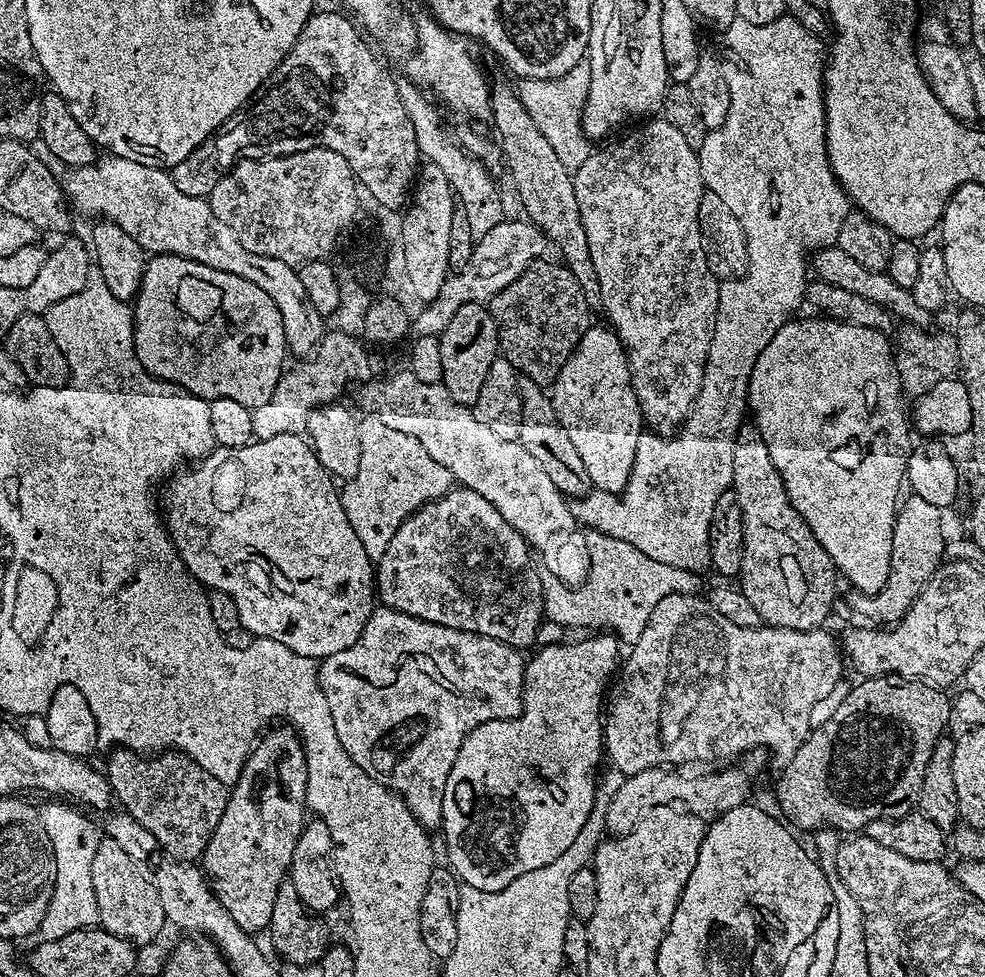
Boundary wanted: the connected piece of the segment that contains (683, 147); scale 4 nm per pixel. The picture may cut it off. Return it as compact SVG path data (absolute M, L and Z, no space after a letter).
M652 118L636 127L640 126L641 128L634 129L629 136L624 136L621 140L613 139L608 142L613 142L613 144L608 144L597 152L596 149L589 151L586 162L582 162L582 166L574 169L572 181L574 182L574 198L578 198L578 214L586 230L586 242L590 242L590 262L594 262L594 274L598 274L602 312L608 315L607 323L624 347L630 366L632 389L638 398L643 423L657 436L668 438L679 432L680 425L692 413L692 404L698 398L698 390L702 390L706 358L718 314L720 284L716 276L710 274L710 266L706 262L706 254L702 250L702 238L698 230L698 202L702 202L702 194L706 189L700 173L700 158L697 149L692 148L690 142L686 142L686 138L682 138L682 134L678 134L678 130L674 130L674 126L670 126L668 120Z

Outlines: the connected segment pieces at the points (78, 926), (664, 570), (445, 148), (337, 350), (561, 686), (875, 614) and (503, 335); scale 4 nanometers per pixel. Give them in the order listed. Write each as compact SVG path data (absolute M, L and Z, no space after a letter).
M60 802L64 804L48 804L45 808L39 809L40 817L42 818L42 826L46 826L46 834L50 834L50 846L54 850L54 858L56 859L56 881L54 882L54 894L50 898L50 906L46 910L46 918L42 918L40 923L40 931L38 933L40 940L57 940L58 938L66 938L66 934L74 934L74 930L82 930L83 928L90 928L100 923L100 915L98 914L98 902L94 898L94 878L92 877L92 863L94 862L94 850L98 843L98 828L91 824L85 813L79 807L73 806L68 802Z
M591 530L585 531L584 537L592 551L592 571L585 584L563 584L550 574L550 570L539 569L546 620L565 630L611 629L625 645L631 646L638 642L642 630L646 630L646 622L650 622L650 616L662 598L670 598L670 594L695 596L701 591L701 577L697 573L666 566L666 562L654 562L654 558L646 558L642 550L634 550L630 542Z
M397 79L396 89L399 101L402 102L402 106L406 106L406 114L410 114L410 123L414 126L414 138L418 138L420 155L425 161L438 166L442 174L446 174L446 182L450 182L455 199L462 206L462 210L466 210L466 219L470 222L473 237L482 237L506 218L500 192L494 185L488 184L492 176L484 169L485 165L475 157L469 156L458 143L457 137L455 140L444 129L440 114L436 110L437 105L425 95L419 84L408 80Z
M325 331L310 355L281 375L278 386L274 386L274 394L270 394L270 402L262 402L262 406L252 409L253 437L265 440L278 438L278 434L303 433L315 408L339 401L347 384L371 381L377 375L376 360L367 347L363 339L355 340L348 332Z
M588 634L585 640L576 640L573 644L559 642L541 647L540 656L548 660L548 664L540 664L531 669L530 679L526 684L526 711L512 720L491 720L474 730L462 742L462 750L458 750L458 758L454 758L454 766L450 766L450 778L446 778L446 794L442 798L442 833L444 844L448 847L448 860L453 872L463 883L474 886L483 892L497 892L503 888L511 888L512 883L522 874L530 874L532 870L542 870L542 866L550 866L554 858L558 858L571 846L574 838L582 834L582 826L586 826L591 807L594 806L600 756L605 755L604 750L604 720L602 719L602 705L605 703L604 691L608 688L608 679L617 675L618 665L622 660L620 648L622 644L612 634Z
M909 495L899 507L899 510L896 513L896 522L894 528L894 543L891 547L891 562L890 562L890 577L887 578L886 586L883 587L882 591L878 593L853 593L852 598L848 600L849 607L851 611L855 614L858 613L866 618L867 621L870 621L874 624L894 624L902 619L903 615L911 608L913 602L915 602L916 597L919 596L919 592L923 590L923 586L925 586L927 580L931 578L933 572L940 566L942 562L942 557L940 557L944 552L944 528L942 526L942 516L943 513L941 509L938 509L936 506L930 504L930 502L923 501L922 498L918 498L917 496Z
M541 258L534 261L533 264L522 273L522 275L518 278L514 278L514 282L510 282L510 286L506 286L506 290L502 290L499 294L493 296L490 301L490 311L494 318L494 322L496 323L498 338L500 339L499 355L503 357L503 359L510 361L510 363L516 367L517 373L519 373L520 376L530 378L530 382L534 382L538 387L543 389L547 389L549 386L556 383L556 379L562 370L562 366L568 361L570 354L575 350L578 346L578 342L586 334L586 330L593 327L594 324L594 320L592 320L594 312L593 309L588 307L586 294L582 294L582 286L578 286L577 280L574 279L574 274L570 274L570 270L564 267L563 263L555 263L556 264L551 264L551 262L548 261L548 258Z

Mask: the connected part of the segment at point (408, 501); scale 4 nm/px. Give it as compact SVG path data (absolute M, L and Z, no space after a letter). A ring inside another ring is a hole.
M368 418L360 424L360 441L360 465L356 475L345 483L348 485L343 485L340 501L350 526L354 526L354 534L358 534L358 542L362 542L362 550L375 562L386 554L390 538L394 538L404 519L414 515L423 504L446 495L454 481L446 466L434 462L422 450L422 442L402 434L402 430L393 430L378 418Z

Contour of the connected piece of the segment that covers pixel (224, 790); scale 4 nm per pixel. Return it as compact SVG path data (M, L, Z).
M119 746L113 747L109 752L112 753L108 756L106 775L115 803L123 811L131 814L142 826L146 826L150 834L154 834L161 852L167 852L173 860L181 862L199 861L218 822L222 822L222 814L226 814L226 802L230 795L229 785L218 782L218 778L214 778L210 770L202 770L198 762L175 750L165 750L155 758L145 758L139 752L132 752L129 748Z

